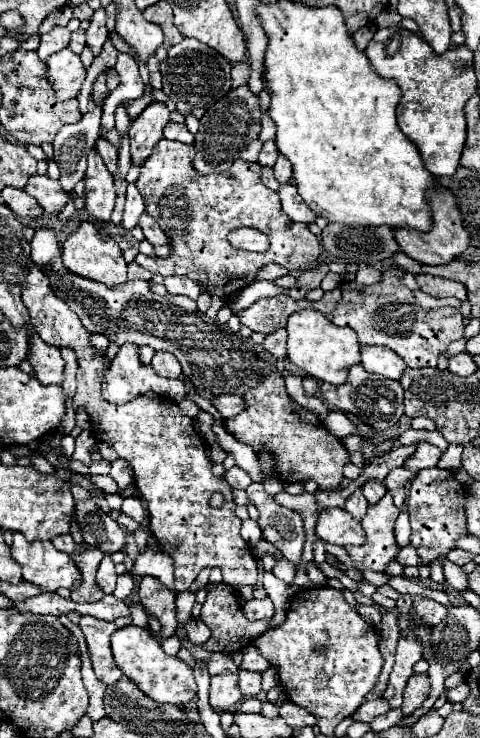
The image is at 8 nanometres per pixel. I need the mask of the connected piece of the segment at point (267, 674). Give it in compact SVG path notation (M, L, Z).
M270 667L262 673L262 691L270 691L272 685L278 685L278 671L276 667Z

